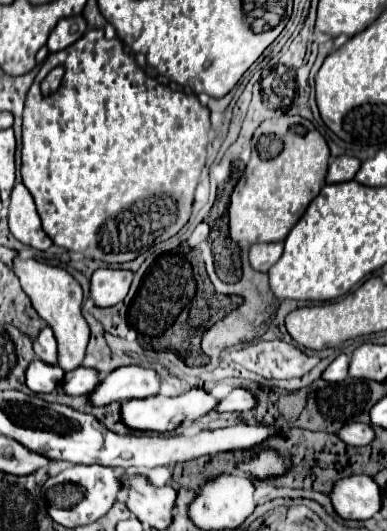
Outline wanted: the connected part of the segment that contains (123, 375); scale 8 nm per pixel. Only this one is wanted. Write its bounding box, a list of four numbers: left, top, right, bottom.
[89,366,159,406]

